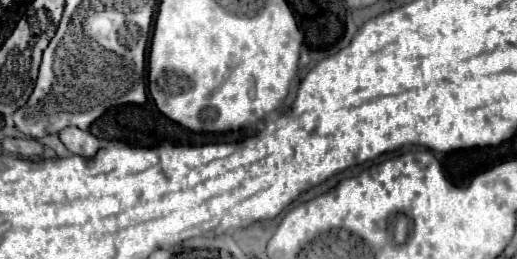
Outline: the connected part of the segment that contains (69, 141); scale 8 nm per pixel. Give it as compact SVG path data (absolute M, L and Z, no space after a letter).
M66 127L58 133L58 137L68 147L70 153L82 157L94 157L96 149L100 149L100 141L90 131L82 131L78 127Z

